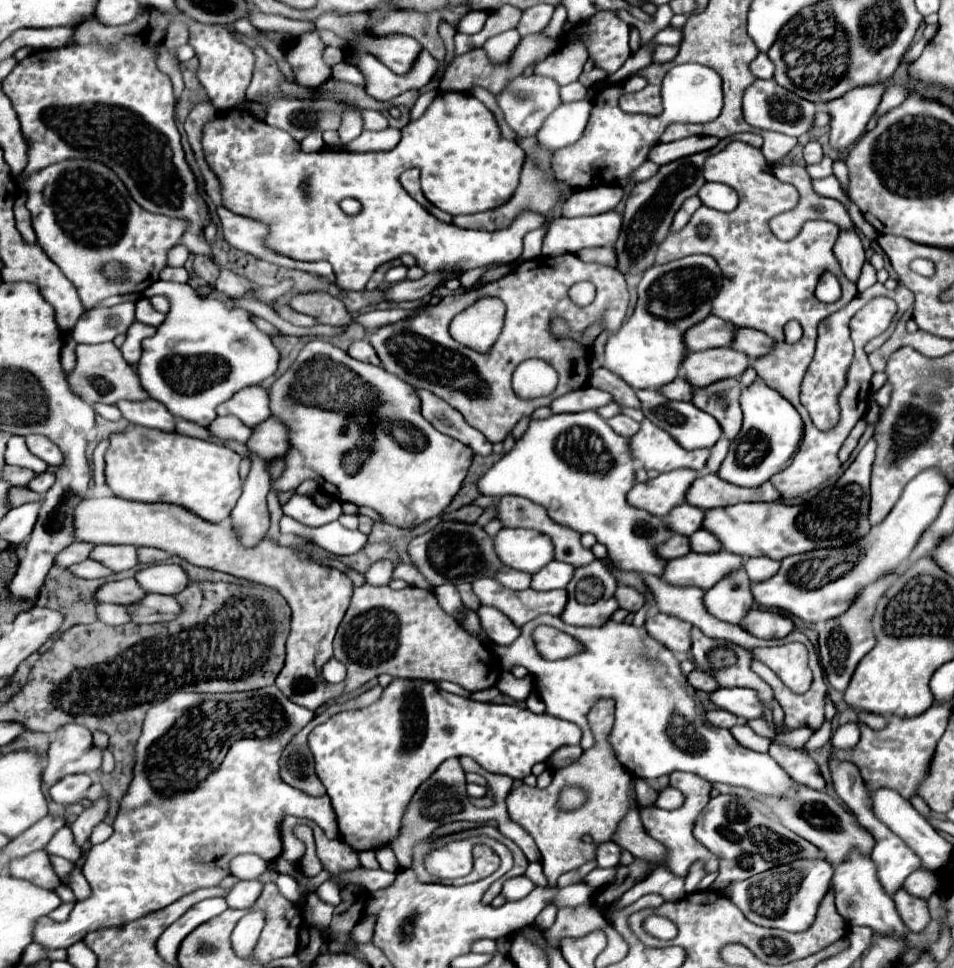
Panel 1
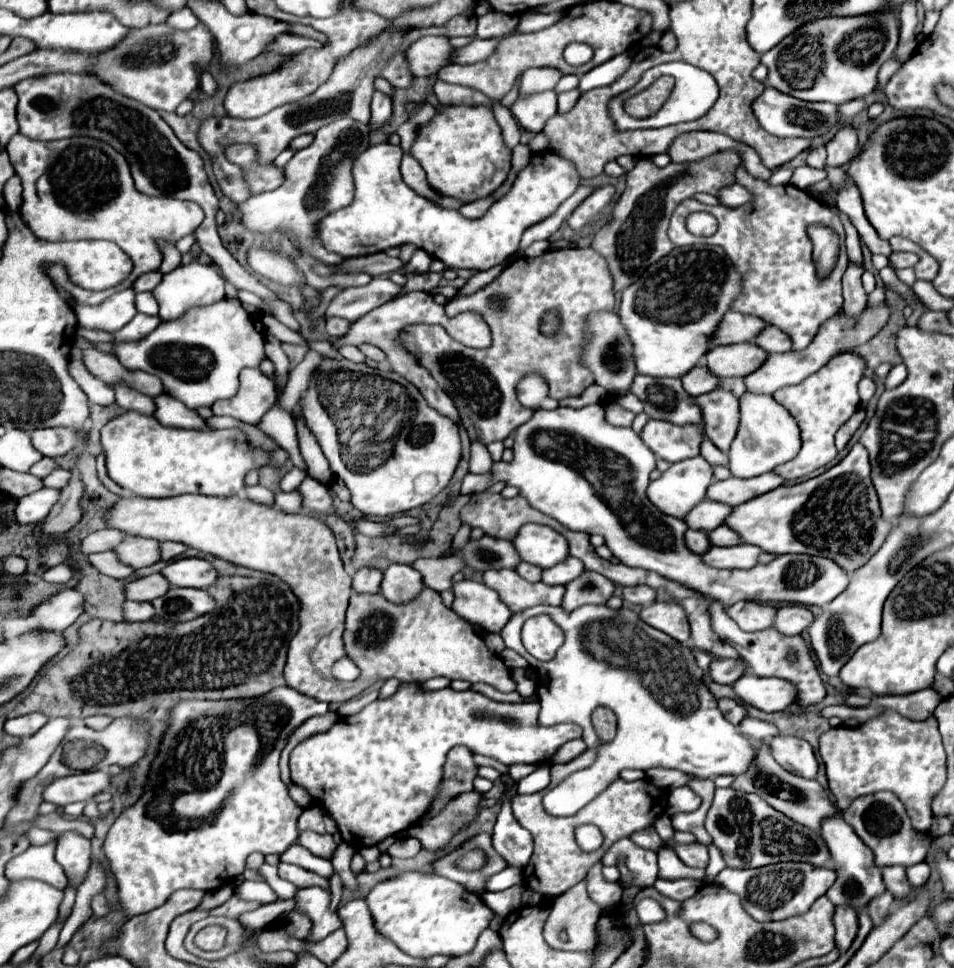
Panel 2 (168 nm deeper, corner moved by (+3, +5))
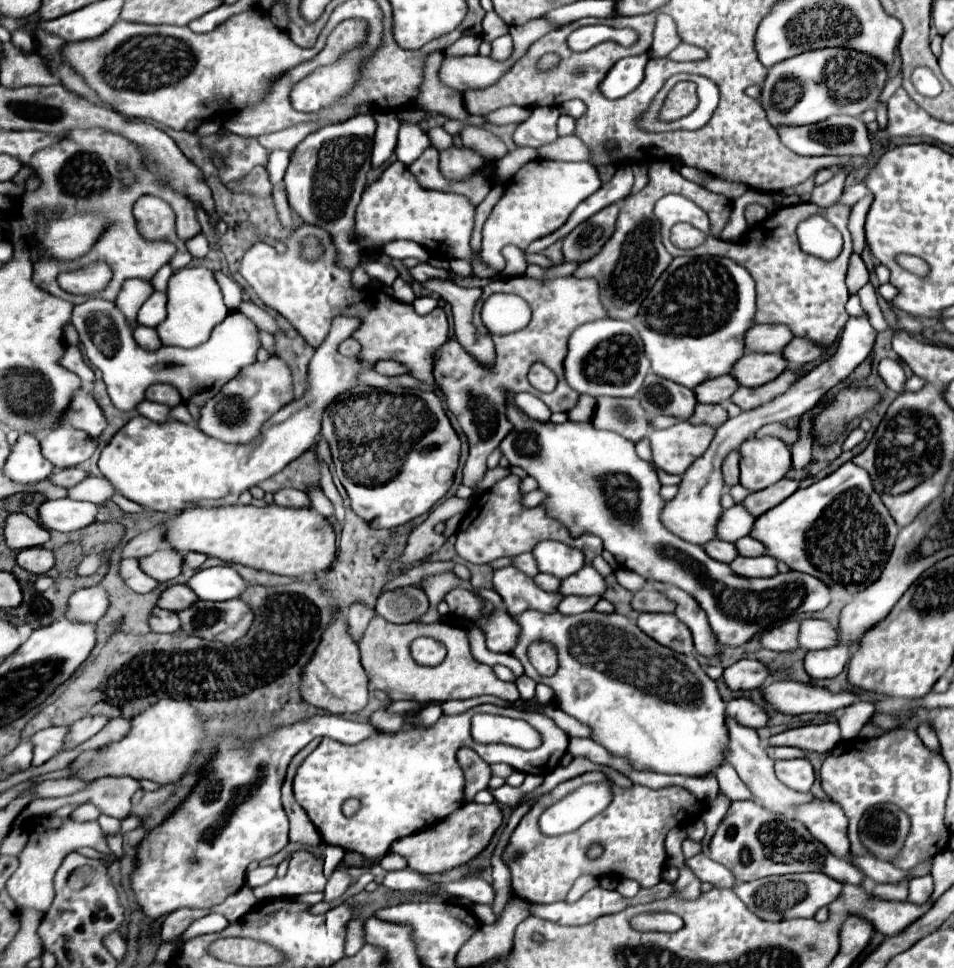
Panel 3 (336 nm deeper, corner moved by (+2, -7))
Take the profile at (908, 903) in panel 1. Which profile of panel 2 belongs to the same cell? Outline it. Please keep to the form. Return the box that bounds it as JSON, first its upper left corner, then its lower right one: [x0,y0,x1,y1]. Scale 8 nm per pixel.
[883,868,913,902]

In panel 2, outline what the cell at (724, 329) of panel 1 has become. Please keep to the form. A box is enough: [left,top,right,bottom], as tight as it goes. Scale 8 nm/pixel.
[711,312,765,344]

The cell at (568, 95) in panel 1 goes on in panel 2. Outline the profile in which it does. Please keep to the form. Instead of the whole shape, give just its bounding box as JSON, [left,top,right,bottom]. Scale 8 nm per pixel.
[557,88,581,112]

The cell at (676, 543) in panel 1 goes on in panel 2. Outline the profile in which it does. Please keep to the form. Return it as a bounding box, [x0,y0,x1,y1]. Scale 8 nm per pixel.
[685,530,711,554]

